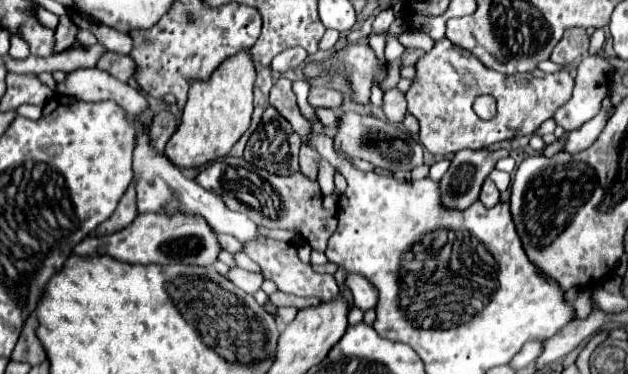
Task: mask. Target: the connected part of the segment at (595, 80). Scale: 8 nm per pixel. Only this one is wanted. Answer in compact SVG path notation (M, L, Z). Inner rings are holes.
M585 57L577 67L571 99L563 103L553 115L555 123L561 125L565 131L573 131L595 117L601 109L601 99L607 97L609 71L611 67L601 57Z

